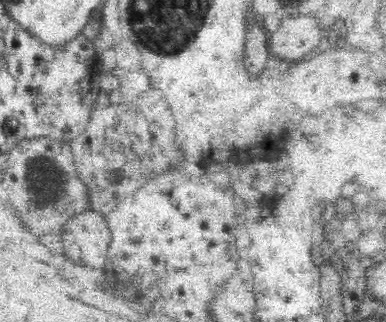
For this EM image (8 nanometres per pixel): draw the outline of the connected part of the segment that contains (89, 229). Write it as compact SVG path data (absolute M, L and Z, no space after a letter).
M94 209L74 213L58 237L60 252L76 265L106 274L112 232L103 215Z

